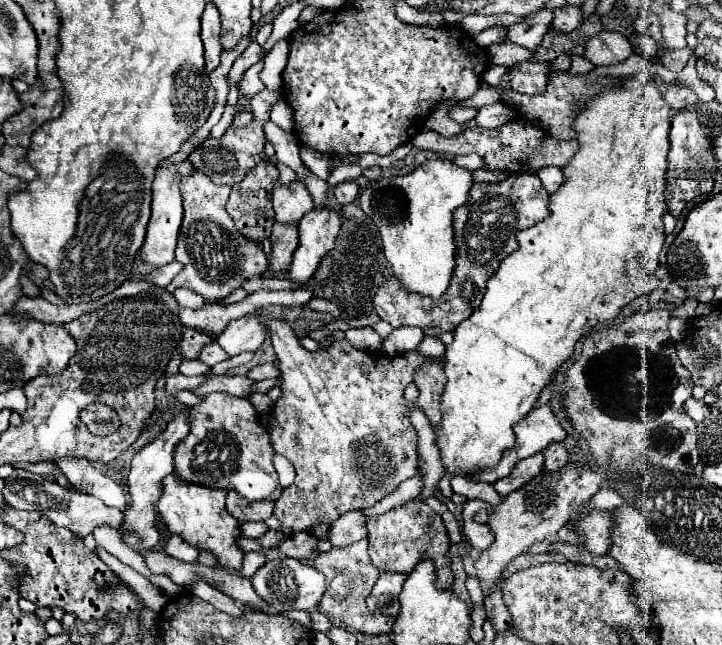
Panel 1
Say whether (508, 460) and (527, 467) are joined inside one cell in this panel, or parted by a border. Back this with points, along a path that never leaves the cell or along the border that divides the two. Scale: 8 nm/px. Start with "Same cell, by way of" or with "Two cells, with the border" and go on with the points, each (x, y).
Two cells, with the border (493, 485), (496, 480), (509, 476), (514, 464), (517, 464), (518, 460), (543, 451)

